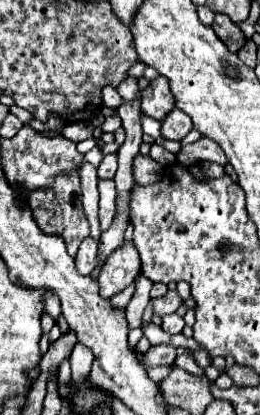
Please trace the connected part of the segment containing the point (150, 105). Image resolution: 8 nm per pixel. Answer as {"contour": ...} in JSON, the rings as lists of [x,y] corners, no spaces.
{"contour":[[[162,77],[150,81],[150,85],[140,93],[140,97],[142,113],[156,121],[162,121],[174,109],[174,97],[170,95],[170,87]]]}

